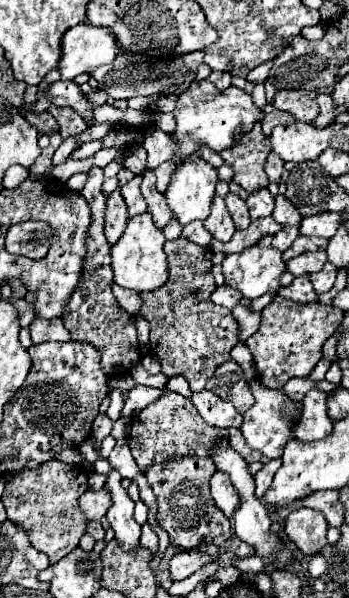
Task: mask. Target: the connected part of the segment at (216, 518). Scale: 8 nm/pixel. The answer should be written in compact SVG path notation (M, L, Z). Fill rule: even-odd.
M182 458L180 462L168 462L168 466L152 466L146 478L158 498L158 522L168 532L170 544L180 550L192 550L200 544L222 546L232 538L230 520L220 514L220 508L210 496L210 478L216 472L212 458Z

